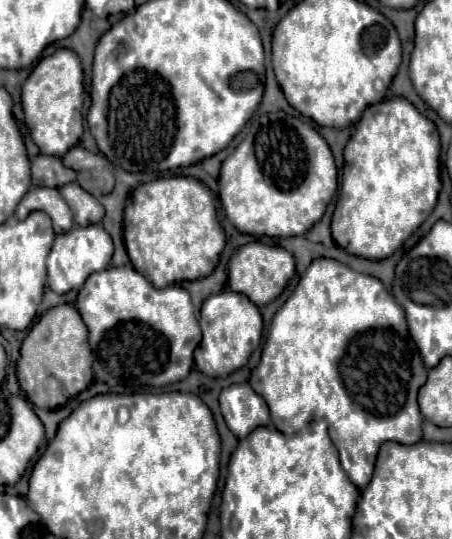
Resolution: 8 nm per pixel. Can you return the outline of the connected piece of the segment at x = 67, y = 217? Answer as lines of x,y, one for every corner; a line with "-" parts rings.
36,186
26,192
16,208
16,218
24,220
30,212
46,212
54,222
54,232
62,234
72,228
72,212
56,188

